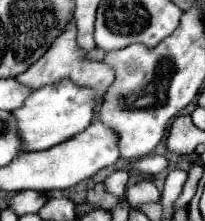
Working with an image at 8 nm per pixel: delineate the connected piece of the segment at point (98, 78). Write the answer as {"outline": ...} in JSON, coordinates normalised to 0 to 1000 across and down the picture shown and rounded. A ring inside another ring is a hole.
{"outline":[[[361,90],[322,118],[302,163],[273,172],[273,190],[244,208],[244,226],[156,308],[137,308],[117,335],[98,335],[98,353],[78,353],[78,362],[98,380],[137,389],[146,407],[185,407],[205,389],[273,380],[273,371],[312,362],[312,353],[351,362],[371,389],[449,389],[468,407],[468,434],[498,434],[527,407],[527,389],[546,380],[546,362],[556,362],[556,317],[537,299],[507,299],[488,281],[439,281],[439,271],[410,262],[410,235],[371,199]]]}

